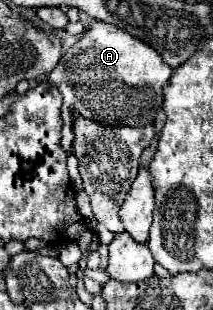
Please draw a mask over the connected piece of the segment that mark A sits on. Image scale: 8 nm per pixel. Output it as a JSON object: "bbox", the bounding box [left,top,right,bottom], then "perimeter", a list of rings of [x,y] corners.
{"bbox":[48,21,171,127],"perimeter":[[[91,21],[83,37],[69,47],[61,61],[57,63],[57,69],[53,69],[48,75],[48,82],[57,85],[57,89],[63,95],[63,111],[79,111],[83,117],[105,123],[105,125],[127,125],[127,127],[141,127],[155,123],[161,117],[161,105],[163,105],[163,85],[169,81],[171,69],[161,61],[161,55],[145,45],[141,39],[133,37],[131,33],[119,29],[117,25],[103,23],[103,21]]]}

